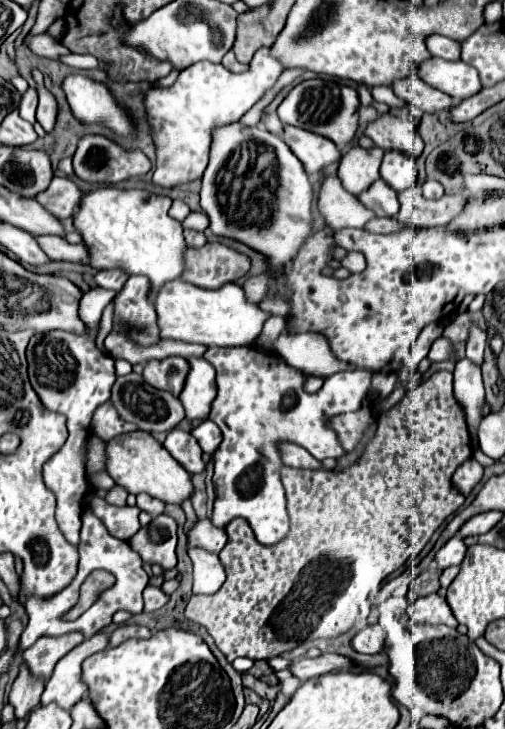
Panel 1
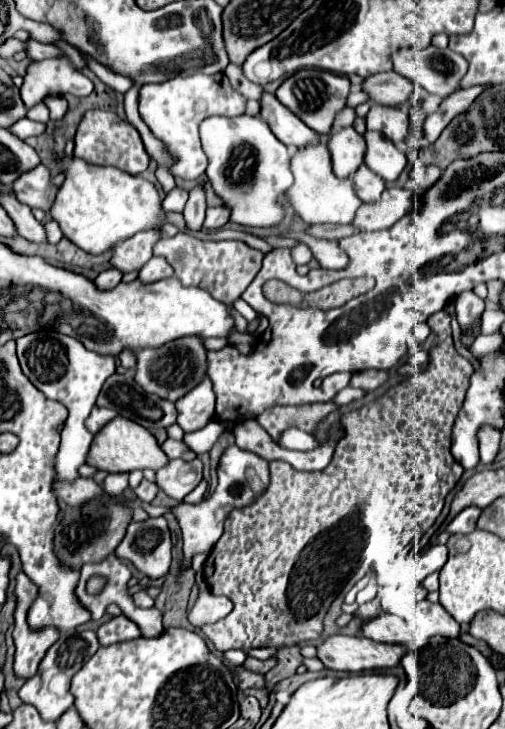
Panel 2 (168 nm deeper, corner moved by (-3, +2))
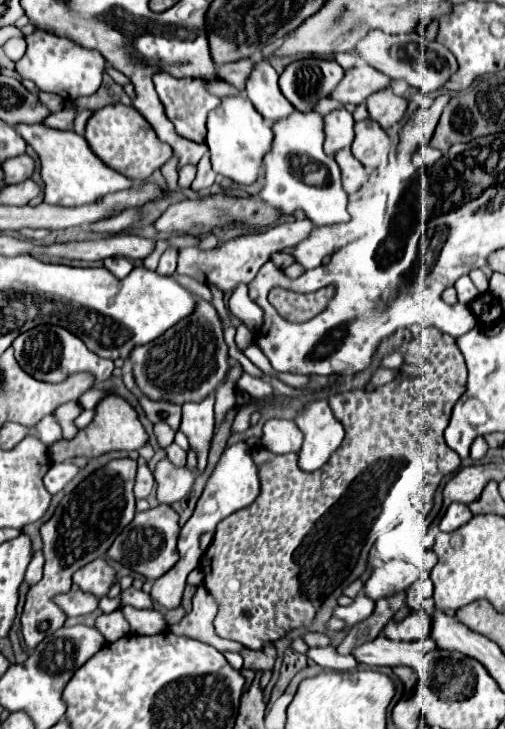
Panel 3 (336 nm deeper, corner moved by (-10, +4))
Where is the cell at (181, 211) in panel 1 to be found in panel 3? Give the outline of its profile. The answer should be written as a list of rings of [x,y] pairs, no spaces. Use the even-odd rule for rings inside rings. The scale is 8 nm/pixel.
[[[186,165],[186,167],[182,167],[182,169],[180,169],[178,187],[180,187],[180,189],[190,189],[194,177],[196,177],[196,167],[194,167],[194,165]]]

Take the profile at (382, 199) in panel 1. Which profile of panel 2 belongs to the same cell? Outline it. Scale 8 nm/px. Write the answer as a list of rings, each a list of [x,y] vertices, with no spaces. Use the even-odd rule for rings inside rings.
[[[361,165],[353,175],[351,175],[353,187],[355,187],[355,195],[369,203],[369,201],[377,201],[379,195],[385,189],[385,181],[381,177],[377,177],[375,173],[371,173],[371,169],[367,169],[365,165]]]

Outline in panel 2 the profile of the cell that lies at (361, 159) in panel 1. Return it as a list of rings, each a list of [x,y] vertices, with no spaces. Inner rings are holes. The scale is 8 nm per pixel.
[[[343,127],[333,133],[327,147],[331,151],[333,173],[337,177],[351,177],[351,173],[363,163],[365,139],[353,127]]]

